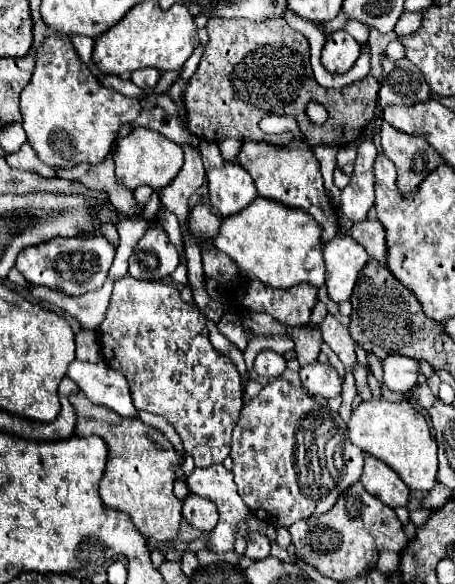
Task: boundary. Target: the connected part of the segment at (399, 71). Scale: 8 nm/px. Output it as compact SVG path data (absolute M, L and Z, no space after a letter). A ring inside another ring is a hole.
M383 60L383 80L379 90L379 114L385 106L403 104L409 106L413 102L423 102L431 94L429 84L423 80L423 74L413 62L399 60Z

